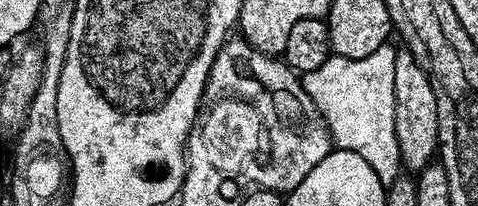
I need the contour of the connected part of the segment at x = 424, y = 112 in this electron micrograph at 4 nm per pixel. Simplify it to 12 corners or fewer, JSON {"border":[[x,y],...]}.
{"border":[[406,48],[394,60],[394,136],[405,171],[440,144],[438,100]]}

